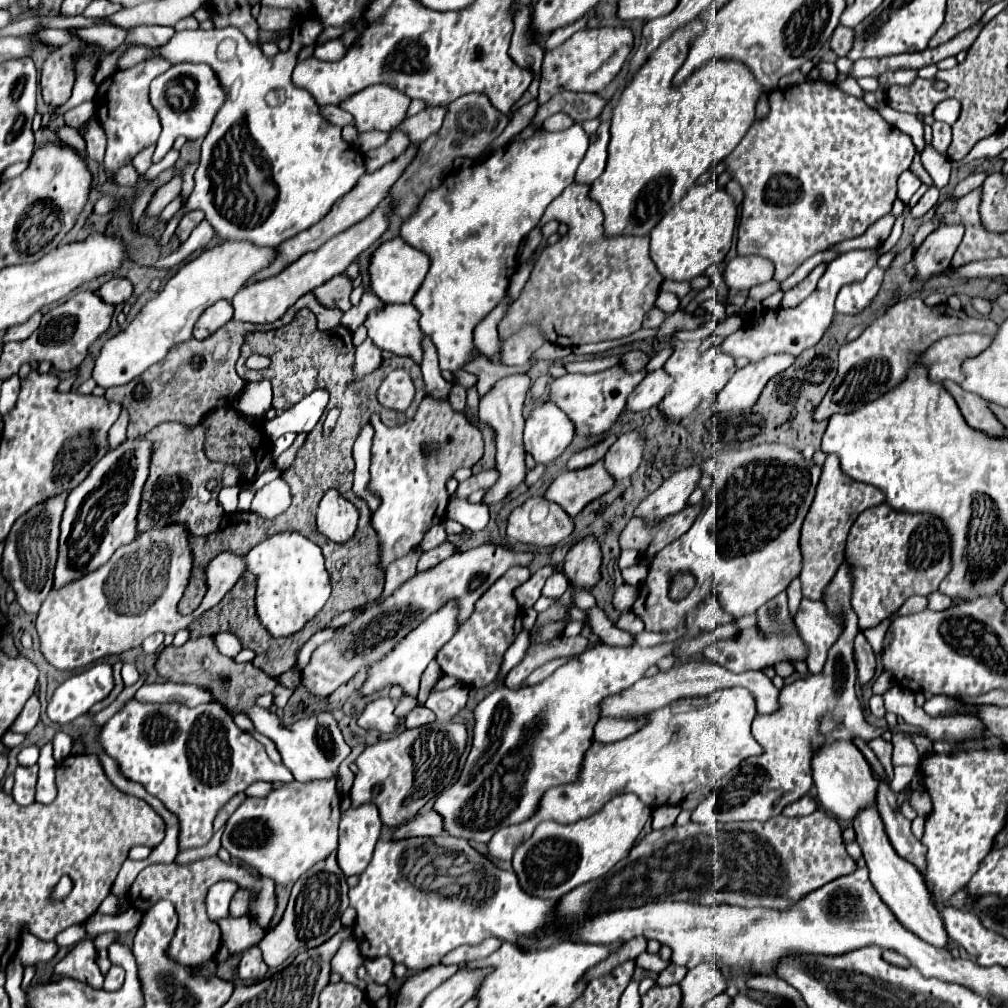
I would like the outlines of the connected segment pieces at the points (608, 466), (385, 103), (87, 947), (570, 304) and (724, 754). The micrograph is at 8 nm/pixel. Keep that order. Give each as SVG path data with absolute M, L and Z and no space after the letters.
M639 431L621 435L605 455L605 471L617 481L627 479L635 473L643 459L643 439Z
M371 85L367 89L359 91L357 95L349 97L345 103L341 103L341 107L355 117L357 131L373 131L373 129L377 129L377 131L389 133L391 129L395 129L407 117L409 103L411 103L411 99L405 93L401 93L401 91L397 91L397 89L389 87L389 85Z
M83 939L67 953L65 959L57 963L57 975L73 977L77 981L91 985L93 989L101 989L103 975L95 963L95 957L97 957L97 951L93 945L93 939Z
M571 183L545 211L543 217L553 217L559 223L567 223L569 231L559 243L541 251L531 279L527 281L521 297L509 307L507 315L499 323L499 337L507 339L525 323L539 323L541 333L555 345L575 347L583 343L601 343L611 339L623 339L641 329L645 311L655 305L659 287L663 283L661 273L649 257L649 237L617 235L605 237L601 207L589 197L591 185Z
M743 687L719 689L707 697L679 699L669 707L649 713L649 723L613 747L597 747L593 743L585 753L577 783L553 787L541 799L537 815L513 827L501 827L489 841L489 853L497 859L511 861L513 851L525 841L537 823L553 819L559 823L575 823L597 813L609 799L621 793L635 793L649 807L679 805L687 795L715 789L713 785L743 759L761 755L763 747L751 735L751 723L757 715L755 699Z

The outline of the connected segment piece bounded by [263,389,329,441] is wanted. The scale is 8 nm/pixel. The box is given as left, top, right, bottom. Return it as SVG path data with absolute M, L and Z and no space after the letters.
M317 389L311 395L307 395L303 401L293 405L291 409L279 413L275 419L264 420L263 426L267 437L271 441L277 441L285 433L297 433L297 435L309 433L323 415L327 401L329 401L329 393Z

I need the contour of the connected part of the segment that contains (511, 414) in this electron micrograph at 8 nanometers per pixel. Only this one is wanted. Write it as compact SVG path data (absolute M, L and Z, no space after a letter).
M527 373L519 375L507 375L495 383L495 387L481 399L479 403L479 421L489 425L495 431L495 445L497 445L497 455L495 455L495 469L499 471L497 483L485 491L483 501L485 505L497 505L501 503L509 493L513 493L527 475L527 465L525 465L525 447L523 447L523 401L525 395L531 387L531 379Z

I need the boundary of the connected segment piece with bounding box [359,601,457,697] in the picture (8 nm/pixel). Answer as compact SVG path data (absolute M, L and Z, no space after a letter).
M449 601L443 609L439 609L437 613L433 613L431 617L425 619L425 623L421 623L417 629L413 629L383 661L375 663L369 669L367 679L361 685L361 695L363 697L373 697L375 693L379 693L385 687L393 687L399 685L403 687L403 691L407 695L417 695L419 691L419 677L425 671L425 667L435 659L437 651L453 637L453 633L457 631L457 607L453 601Z

